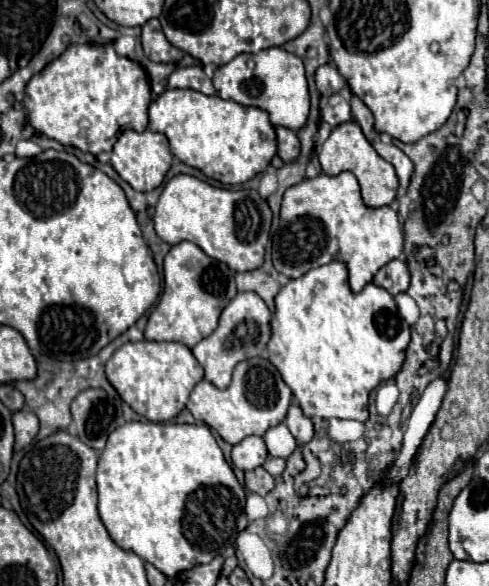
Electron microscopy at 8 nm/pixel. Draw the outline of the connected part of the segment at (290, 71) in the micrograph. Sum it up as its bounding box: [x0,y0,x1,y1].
[212,47,310,131]

